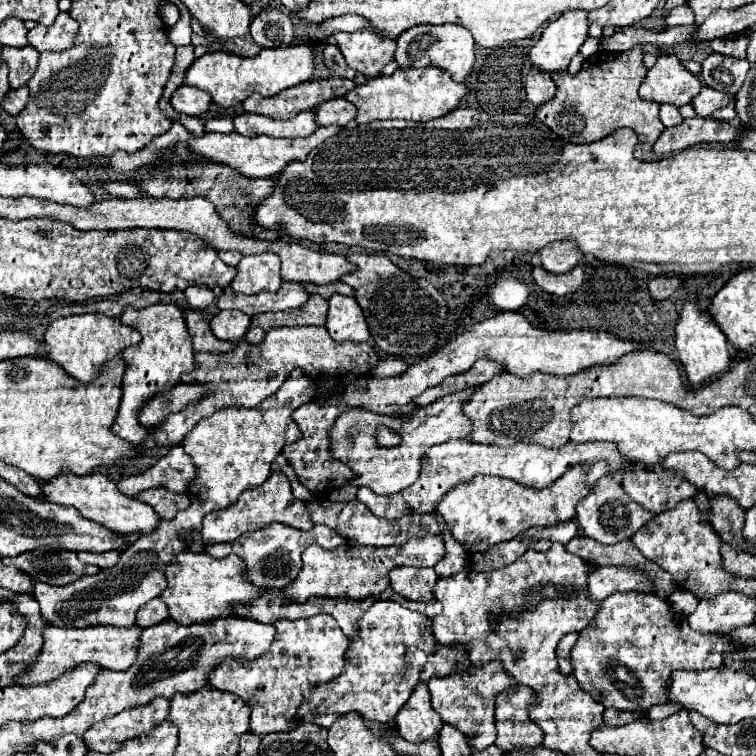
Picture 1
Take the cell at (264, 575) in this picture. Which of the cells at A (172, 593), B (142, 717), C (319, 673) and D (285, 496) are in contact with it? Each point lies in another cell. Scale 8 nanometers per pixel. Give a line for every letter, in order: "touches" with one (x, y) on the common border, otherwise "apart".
A: touches (245, 568)
B: apart
C: apart
D: touches (262, 529)

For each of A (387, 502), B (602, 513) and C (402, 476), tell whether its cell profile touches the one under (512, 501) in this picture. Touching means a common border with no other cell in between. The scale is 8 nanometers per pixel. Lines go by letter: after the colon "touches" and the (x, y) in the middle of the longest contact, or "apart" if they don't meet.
A: touches (521, 483)
B: touches (586, 495)
C: apart

